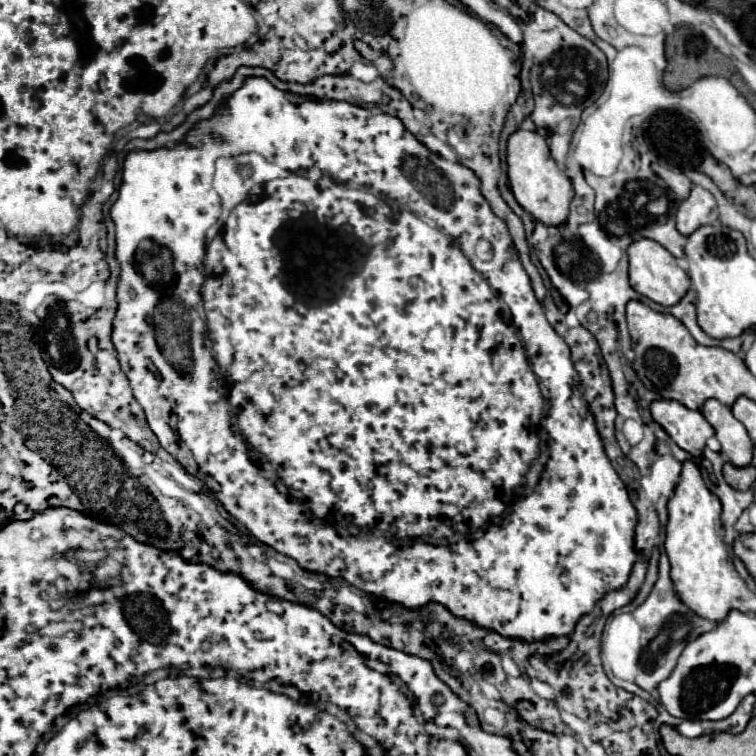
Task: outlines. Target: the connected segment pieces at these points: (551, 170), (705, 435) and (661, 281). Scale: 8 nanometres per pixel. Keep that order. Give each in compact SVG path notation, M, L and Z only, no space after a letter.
M517 130L509 136L507 142L507 164L509 164L509 182L511 190L517 198L517 202L533 214L535 220L547 224L547 226L559 226L565 222L569 214L569 204L575 196L573 184L567 178L567 174L555 164L553 158L549 158L549 146L547 140L539 132L529 130Z
M655 400L651 404L651 416L665 428L675 444L689 452L693 458L703 456L707 440L715 434L713 426L709 426L701 412L689 410L681 406L681 402Z
M641 238L627 248L627 256L629 256L629 284L635 292L643 294L645 298L661 306L673 306L687 294L691 286L687 272L679 268L675 256L671 256L659 242Z

